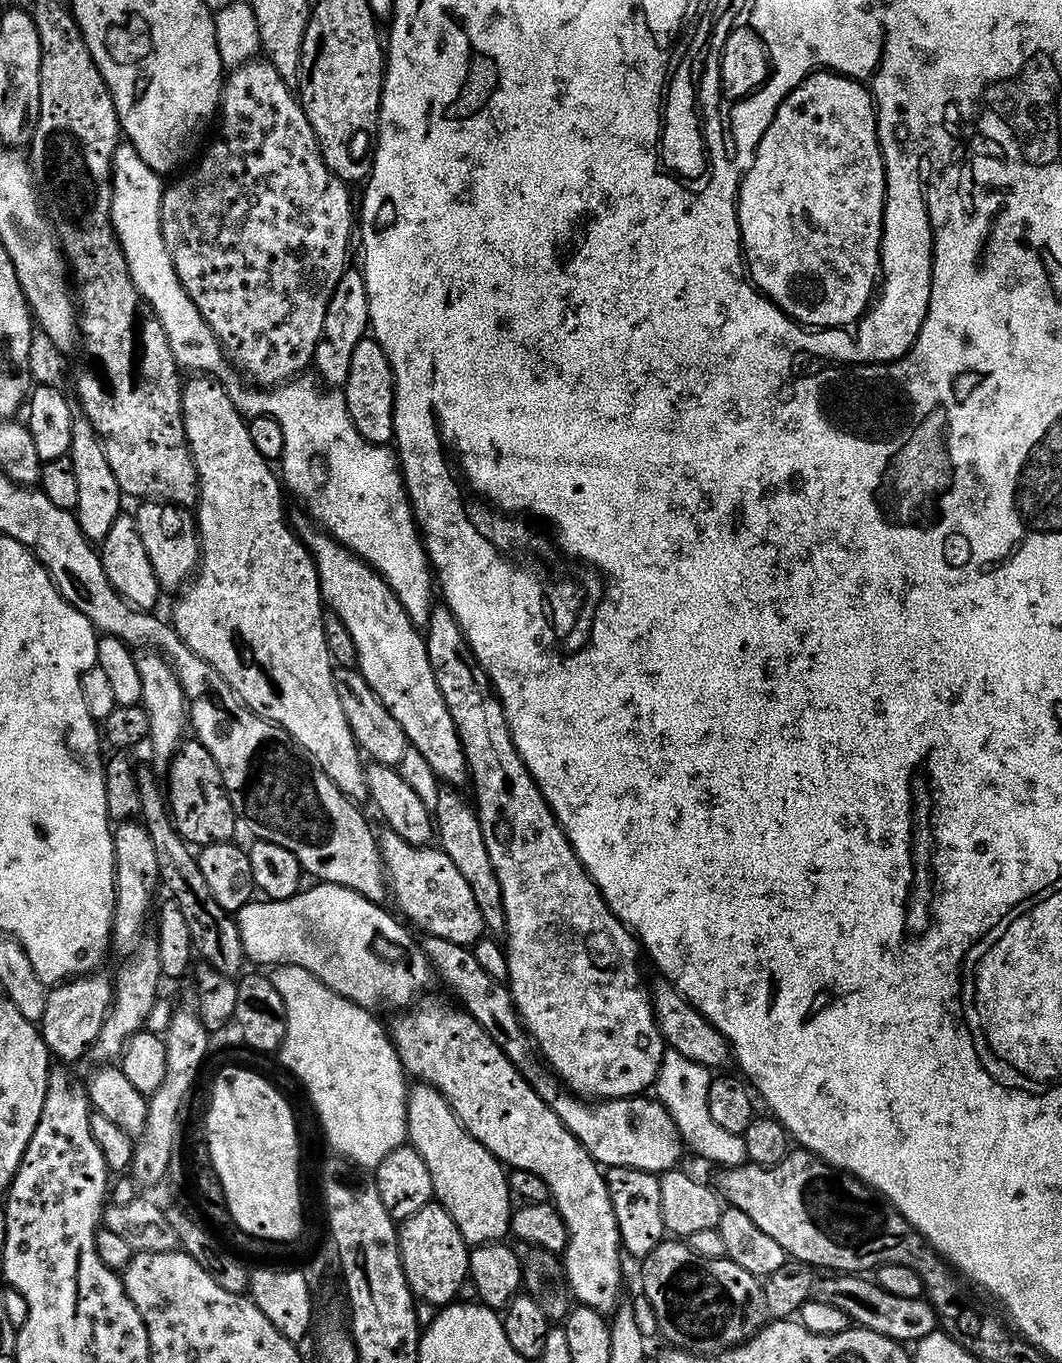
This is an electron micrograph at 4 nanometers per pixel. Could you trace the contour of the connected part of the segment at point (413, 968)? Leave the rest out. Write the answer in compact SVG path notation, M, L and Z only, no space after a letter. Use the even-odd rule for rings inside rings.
M320 888L301 890L286 900L253 900L241 912L235 913L234 919L240 928L242 946L247 961L266 968L282 966L298 966L302 970L310 970L326 987L334 990L342 998L354 1002L359 1008L376 1009L378 1004L388 1004L396 1008L404 1008L418 1001L432 982L432 970L425 950L414 944L404 946L387 937L389 932L384 928L376 928L378 937L372 928L362 930L356 924L348 924L352 916L364 916L364 920L372 920L371 908L352 908L351 899L345 896L332 896L324 900L324 892Z

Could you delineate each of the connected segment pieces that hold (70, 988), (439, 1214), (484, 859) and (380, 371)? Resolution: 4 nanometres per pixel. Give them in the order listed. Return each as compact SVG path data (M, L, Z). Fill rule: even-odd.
M153 938L145 942L140 954L136 955L124 971L118 982L116 994L122 1006L114 1016L102 1026L106 1020L112 1002L112 988L102 978L95 976L77 977L61 985L57 985L47 995L47 1006L42 1021L42 1035L49 1053L62 1059L65 1065L72 1066L80 1059L88 1046L99 1038L104 1044L116 1044L127 1041L147 1023L160 996L158 990L163 981L161 968L160 942Z
M429 1206L403 1221L399 1228L400 1263L403 1265L413 1297L420 1299L421 1296L428 1304L451 1305L459 1297L456 1295L459 1294L460 1287L466 1284L470 1276L468 1271L470 1245L464 1240L450 1214L445 1208Z
M448 790L441 795L440 801L434 806L434 824L438 829L438 844L443 852L449 856L458 870L462 872L466 881L469 882L471 889L474 892L474 899L478 902L478 910L482 910L482 918L484 919L484 927L489 933L500 932L507 933L508 919L506 918L506 910L504 909L504 899L502 898L502 886L498 882L498 874L494 870L494 862L490 862L490 854L486 850L486 838L484 831L480 825L480 818L477 809L467 804L462 797L459 796L459 791Z
M374 338L358 342L358 350L354 350L354 362L350 362L346 395L348 413L352 415L357 431L372 444L391 445L394 440L394 377L388 355Z

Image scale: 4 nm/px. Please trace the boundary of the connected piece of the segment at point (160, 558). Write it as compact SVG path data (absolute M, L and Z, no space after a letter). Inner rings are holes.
M144 502L140 505L141 508L135 509L134 512L136 525L142 534L146 554L150 554L150 562L154 566L154 574L158 578L161 589L165 593L176 592L180 587L183 589L193 579L202 559L198 524L193 513L191 516L188 513L191 511L180 506L169 506L164 502Z

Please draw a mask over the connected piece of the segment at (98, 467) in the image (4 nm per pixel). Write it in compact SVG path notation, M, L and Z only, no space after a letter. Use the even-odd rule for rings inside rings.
M84 414L76 416L74 438L70 459L72 469L78 478L78 506L74 510L76 521L80 524L82 534L89 542L102 542L110 534L114 522L122 515L120 500L122 493L115 480L101 437L96 437L97 429Z

